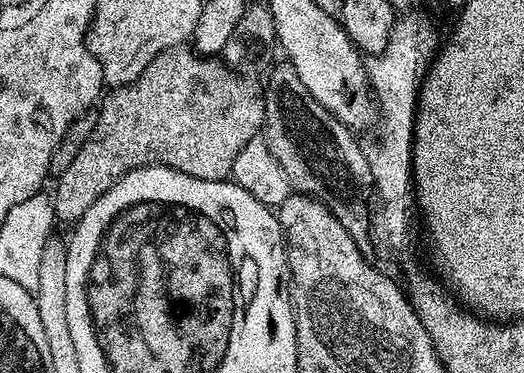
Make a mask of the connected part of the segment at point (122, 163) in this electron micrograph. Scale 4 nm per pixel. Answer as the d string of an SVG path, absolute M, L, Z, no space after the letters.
M188 47L168 49L159 53L138 75L132 85L122 85L111 90L103 98L98 109L98 123L86 139L86 147L55 178L56 193L51 194L52 206L61 222L75 223L80 220L120 177L147 165L165 165L182 171L194 179L223 181L231 178L234 159L238 151L250 143L264 128L264 95L259 84L255 85L242 72L229 67L223 60L212 55L201 55Z

